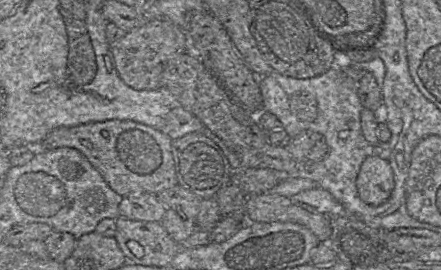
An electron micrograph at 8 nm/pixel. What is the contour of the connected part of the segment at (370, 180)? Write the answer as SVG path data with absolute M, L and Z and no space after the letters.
M370 155L361 164L356 188L366 204L379 206L385 203L394 189L394 175L389 161L380 155Z

